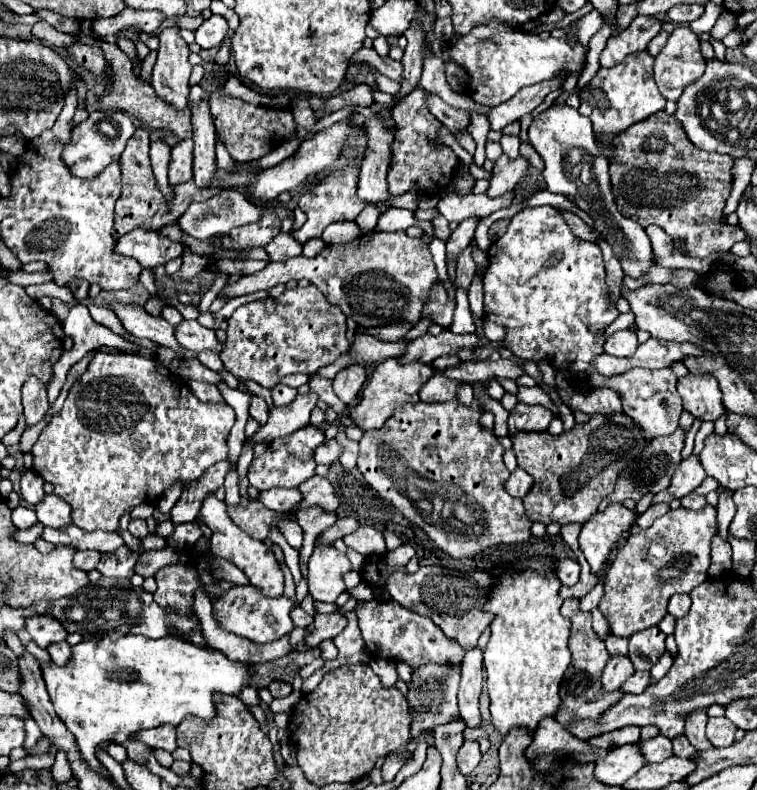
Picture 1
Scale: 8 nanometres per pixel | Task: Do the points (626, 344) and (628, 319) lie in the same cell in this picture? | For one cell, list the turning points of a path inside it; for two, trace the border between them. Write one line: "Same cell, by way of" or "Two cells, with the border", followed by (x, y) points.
Two cells, with the border (604, 341), (606, 339), (609, 339), (609, 336), (612, 336), (614, 333), (616, 333), (616, 331), (634, 328)

